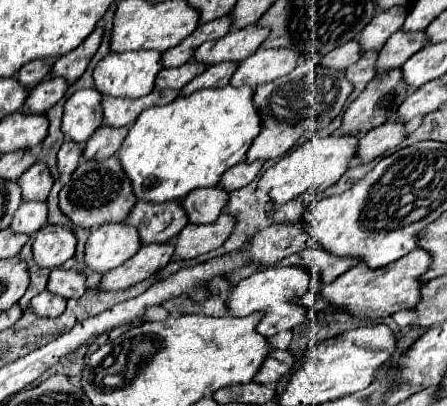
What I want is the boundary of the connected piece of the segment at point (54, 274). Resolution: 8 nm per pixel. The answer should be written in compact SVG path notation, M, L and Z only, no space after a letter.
M53 269L47 281L47 291L61 295L63 299L81 297L87 291L85 275L75 271L65 271L65 269Z

